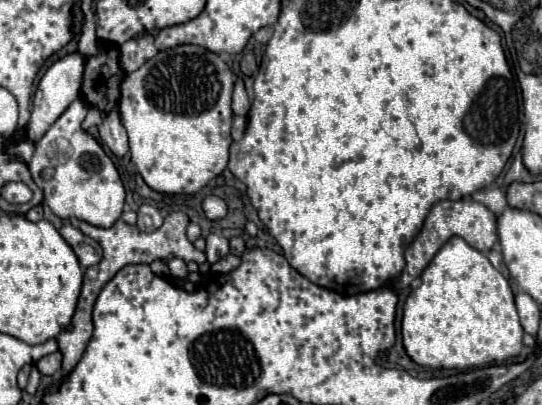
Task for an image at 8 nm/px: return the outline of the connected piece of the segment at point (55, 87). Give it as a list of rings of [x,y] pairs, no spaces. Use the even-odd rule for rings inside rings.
[[[68,53],[48,67],[48,71],[38,83],[38,89],[32,101],[32,117],[26,127],[26,135],[30,141],[38,141],[48,131],[48,127],[66,111],[66,107],[78,97],[80,83],[82,83],[82,71],[84,71],[84,57],[80,53]]]

